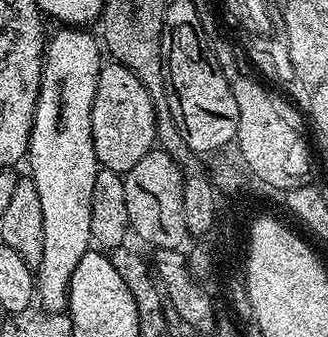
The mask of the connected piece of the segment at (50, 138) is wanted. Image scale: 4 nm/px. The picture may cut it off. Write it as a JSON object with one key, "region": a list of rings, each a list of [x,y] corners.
{"region":[[[62,26],[48,36],[41,65],[39,97],[33,114],[29,134],[27,164],[33,172],[31,178],[39,193],[39,205],[43,205],[43,257],[35,269],[35,295],[49,313],[61,313],[69,305],[69,286],[75,265],[84,257],[93,243],[91,233],[91,189],[95,189],[95,177],[99,170],[93,134],[91,133],[91,109],[95,101],[97,77],[103,66],[102,48],[92,30]]]}

